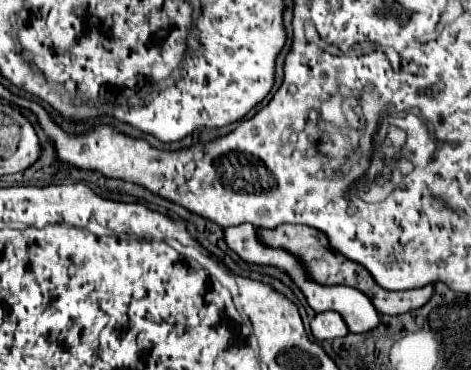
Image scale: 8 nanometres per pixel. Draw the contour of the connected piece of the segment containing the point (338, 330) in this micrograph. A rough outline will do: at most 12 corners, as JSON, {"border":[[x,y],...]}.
{"border":[[335,311],[317,313],[311,321],[313,337],[333,341],[349,333]]}

